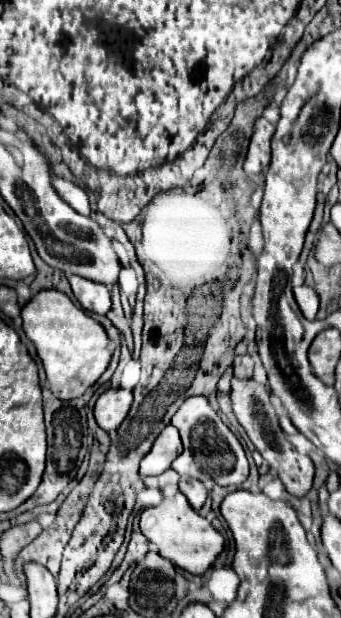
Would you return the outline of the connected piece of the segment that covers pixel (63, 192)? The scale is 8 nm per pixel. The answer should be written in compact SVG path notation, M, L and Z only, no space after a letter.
M50 166L50 176L52 176L52 186L54 190L58 192L58 196L70 204L78 214L84 214L84 216L90 216L90 204L88 204L88 196L86 196L86 190L80 188L78 184L70 182L70 180L64 180L64 178L58 178Z

